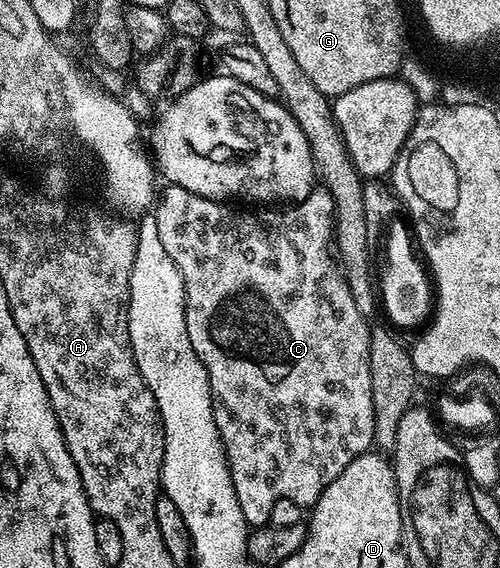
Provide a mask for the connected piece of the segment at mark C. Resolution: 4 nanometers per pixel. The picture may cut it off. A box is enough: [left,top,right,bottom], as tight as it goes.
[154,184,374,529]

